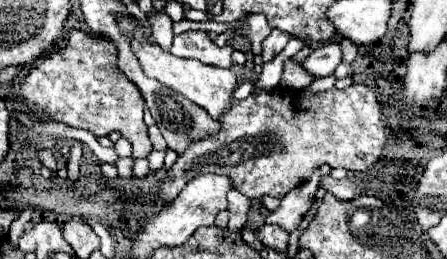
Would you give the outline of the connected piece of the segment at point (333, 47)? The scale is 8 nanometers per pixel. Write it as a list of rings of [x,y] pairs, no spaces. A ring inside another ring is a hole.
[[[327,42],[317,50],[313,50],[313,54],[303,62],[303,66],[315,78],[321,78],[321,76],[331,76],[333,70],[341,64],[341,60],[343,60],[343,54],[341,54],[339,42]]]

